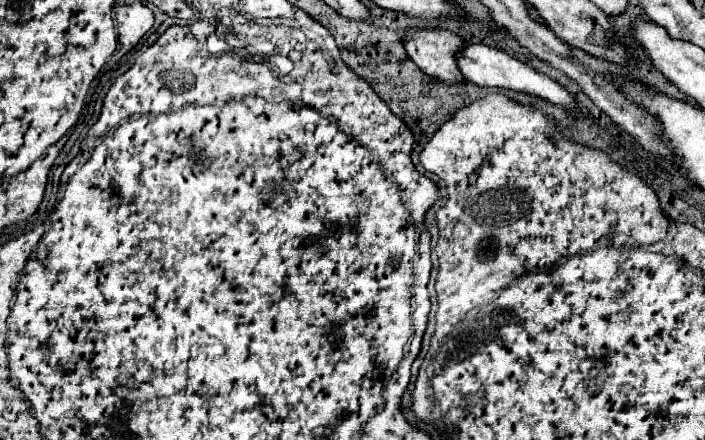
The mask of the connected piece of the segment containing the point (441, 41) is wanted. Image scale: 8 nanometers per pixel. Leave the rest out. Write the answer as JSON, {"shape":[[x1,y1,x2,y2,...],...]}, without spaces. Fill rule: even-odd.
{"shape":[[410,31,404,39,408,57,430,77,456,85,466,81,458,69,458,53,464,49,464,41,450,31]]}

